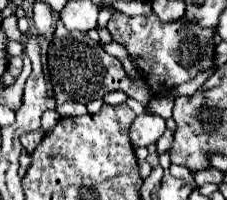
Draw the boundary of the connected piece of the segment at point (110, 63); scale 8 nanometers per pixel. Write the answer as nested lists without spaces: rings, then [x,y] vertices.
[[[62,23],[56,25],[54,39],[48,47],[48,71],[50,71],[50,83],[54,89],[56,105],[68,101],[88,105],[94,99],[102,99],[110,91],[124,91],[128,97],[134,97],[144,105],[152,99],[150,89],[146,85],[140,85],[138,81],[128,79],[128,75],[122,71],[122,63],[116,57],[108,55],[100,43],[90,41],[86,33],[66,31]]]

